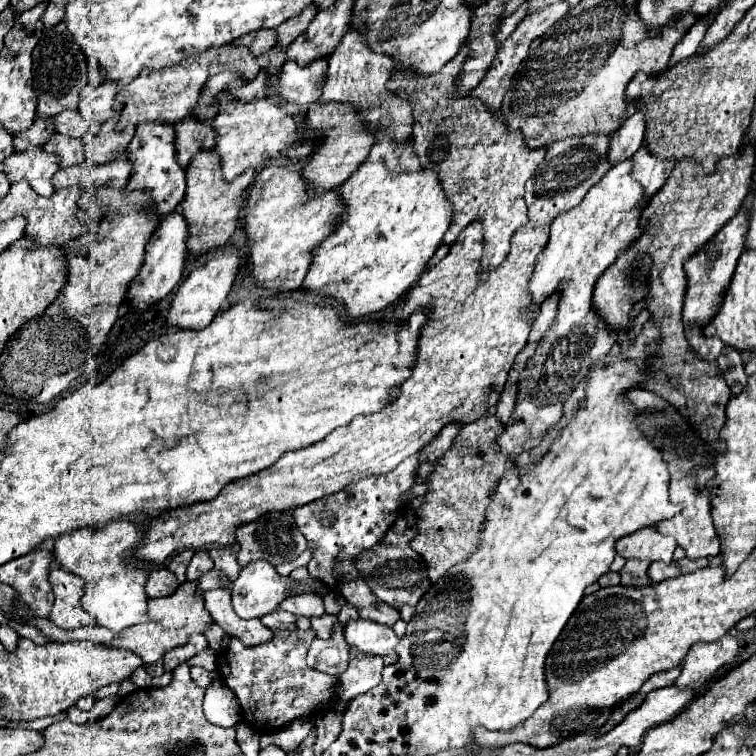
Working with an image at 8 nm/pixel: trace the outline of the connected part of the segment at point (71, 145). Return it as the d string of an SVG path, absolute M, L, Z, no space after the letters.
M53 134L49 144L45 144L45 152L59 156L59 168L75 166L83 160L81 140L71 140L69 136L61 136L61 134Z

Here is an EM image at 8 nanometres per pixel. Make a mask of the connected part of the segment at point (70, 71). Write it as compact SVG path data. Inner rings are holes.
M57 24L49 32L43 32L37 48L33 50L33 90L37 94L37 116L51 118L63 110L75 110L79 102L79 92L87 86L89 64L85 64L85 54L77 48L73 36L65 24Z

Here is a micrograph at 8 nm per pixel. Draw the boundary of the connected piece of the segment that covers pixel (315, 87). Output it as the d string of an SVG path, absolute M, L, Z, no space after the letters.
M315 60L313 64L299 68L295 62L285 62L277 80L277 92L287 104L313 104L321 96L321 88L327 76L327 60Z

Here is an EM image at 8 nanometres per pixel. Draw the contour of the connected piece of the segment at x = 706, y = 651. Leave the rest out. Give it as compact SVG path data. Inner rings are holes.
M725 636L717 642L697 642L685 656L681 676L675 680L677 688L701 688L723 664L731 662L739 650L739 642L733 636Z

